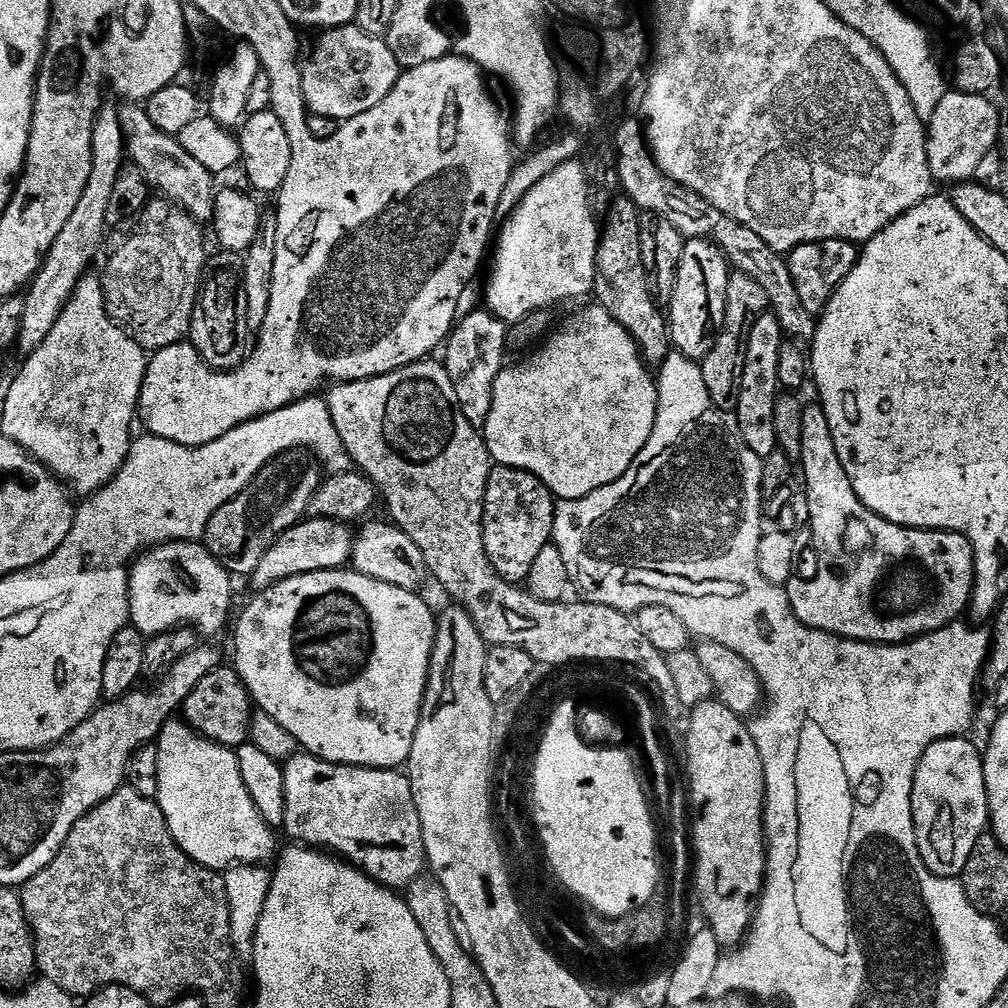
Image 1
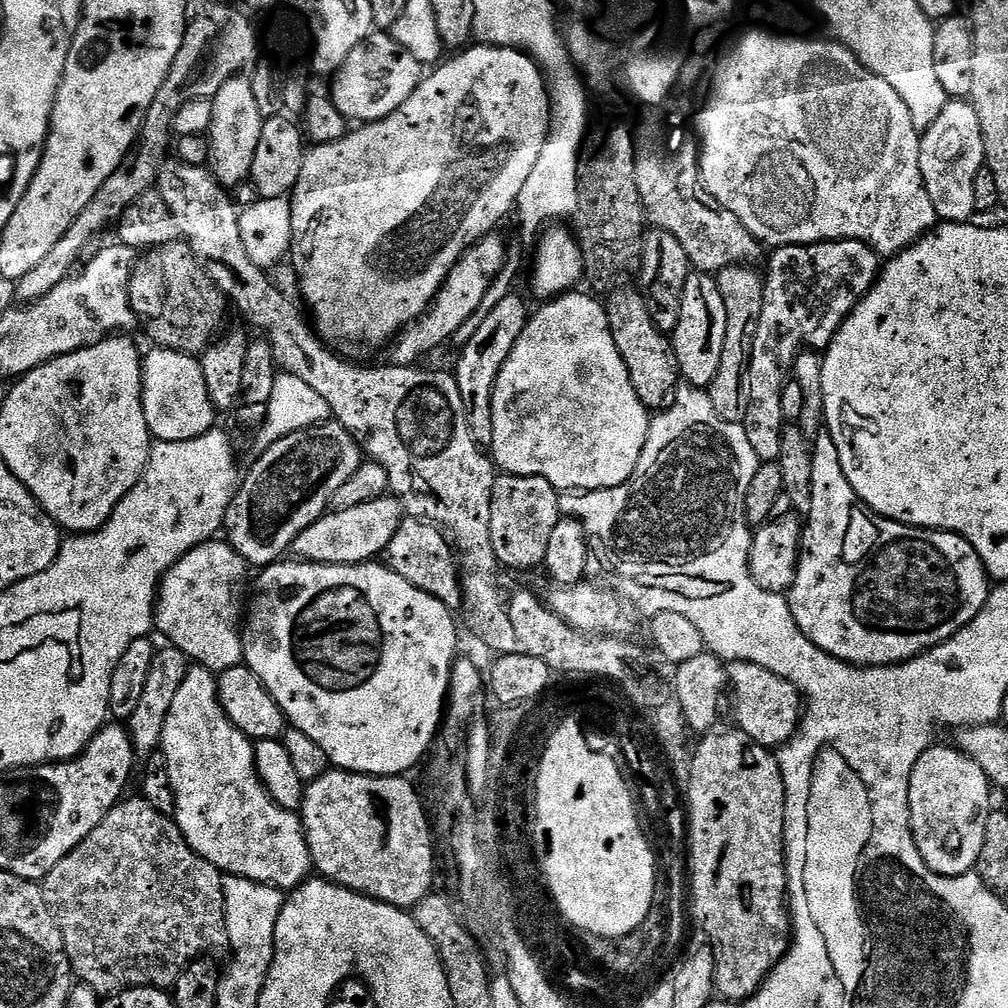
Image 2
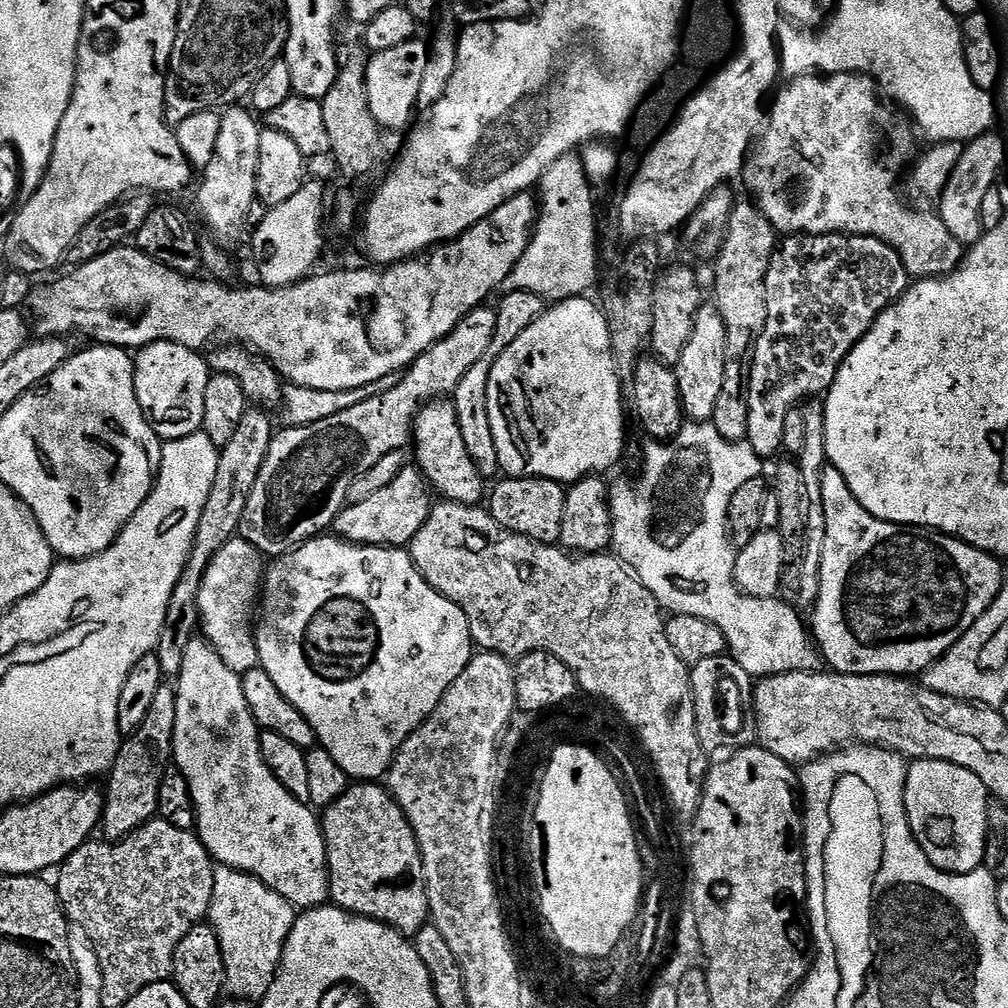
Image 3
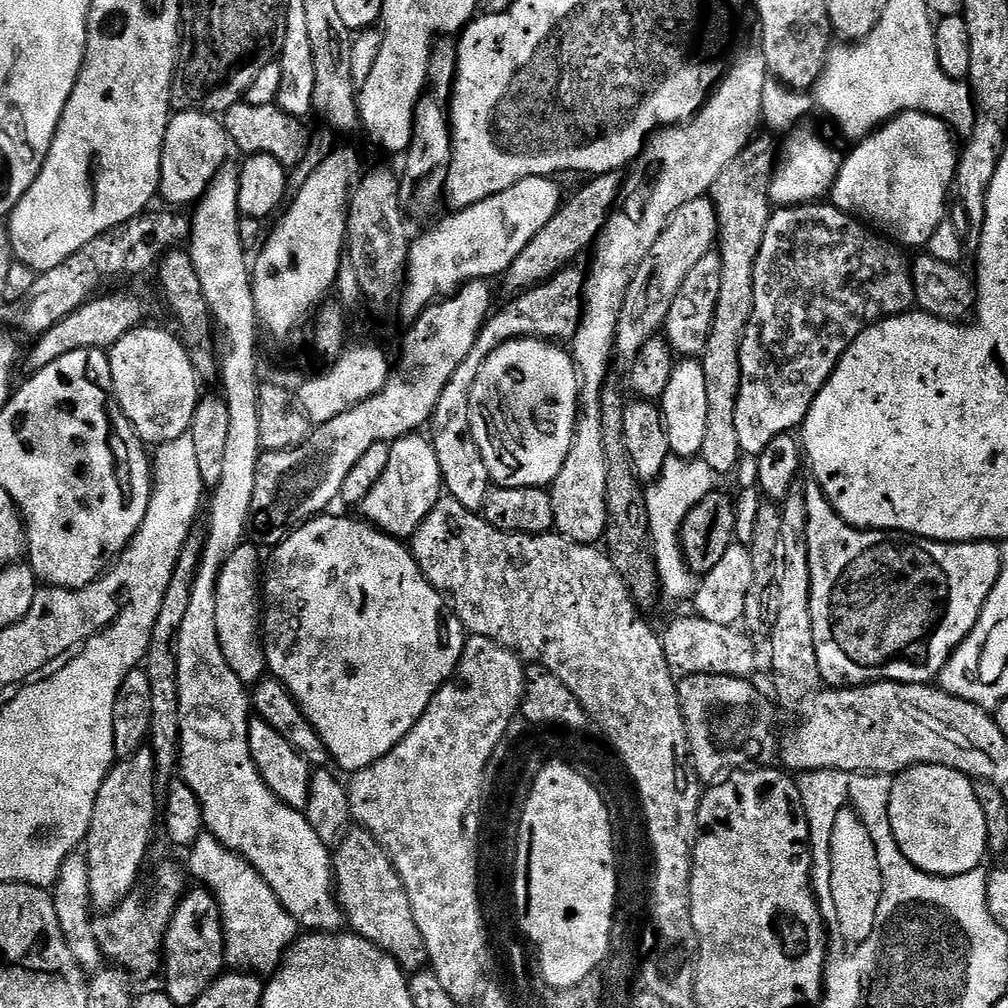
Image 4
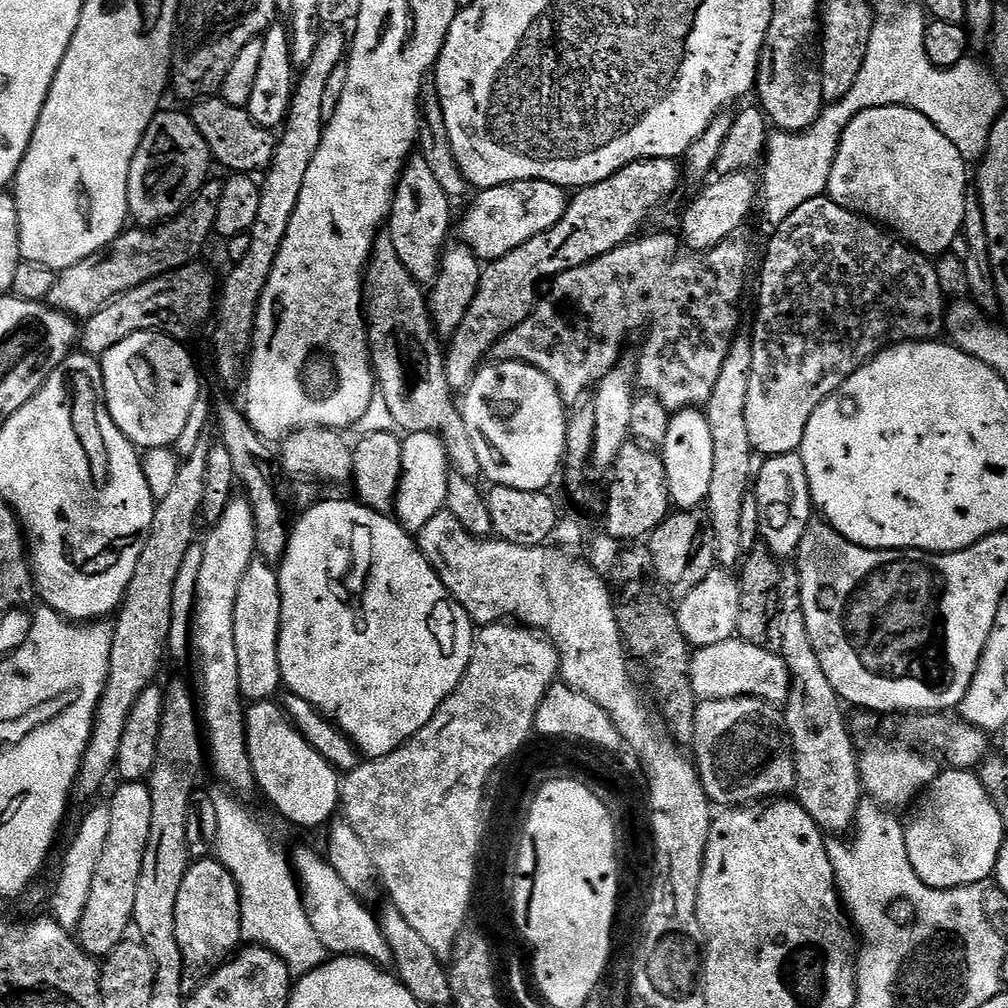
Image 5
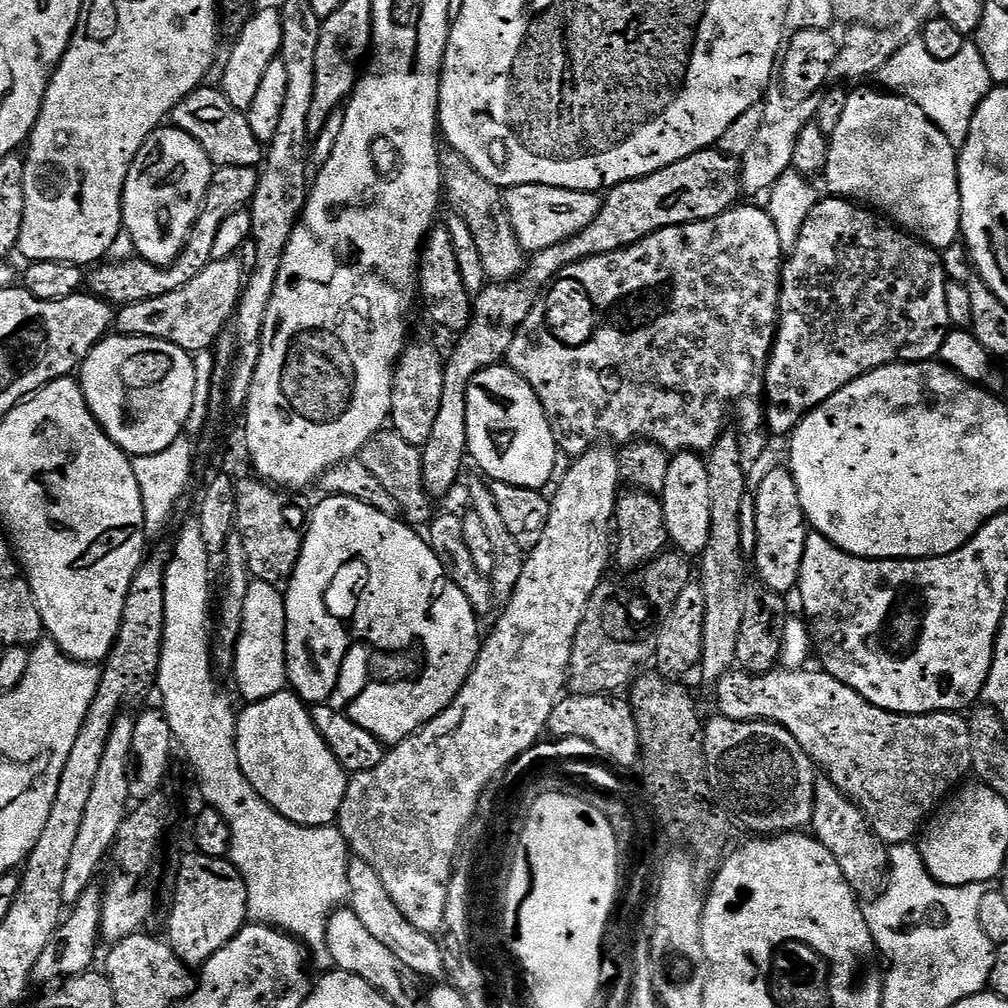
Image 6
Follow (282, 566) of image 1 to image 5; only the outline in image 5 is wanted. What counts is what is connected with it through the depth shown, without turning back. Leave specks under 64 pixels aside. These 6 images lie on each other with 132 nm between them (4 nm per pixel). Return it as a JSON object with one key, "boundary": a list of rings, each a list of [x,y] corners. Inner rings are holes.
{"boundary":[[[409,432],[403,437],[402,474],[396,492],[394,516],[410,534],[419,534],[422,526],[434,518],[434,514],[445,511],[448,496],[450,453],[444,439],[434,432]]]}

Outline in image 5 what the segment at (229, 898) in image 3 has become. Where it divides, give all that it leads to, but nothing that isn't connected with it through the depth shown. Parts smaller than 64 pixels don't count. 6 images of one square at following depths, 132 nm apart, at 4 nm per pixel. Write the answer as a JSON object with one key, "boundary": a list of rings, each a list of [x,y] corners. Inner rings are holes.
{"boundary":[[[220,786],[211,789],[210,795],[214,814],[218,817],[214,856],[222,866],[226,866],[226,870],[230,870],[240,891],[241,941],[270,950],[282,958],[293,977],[310,974],[329,959],[330,953],[322,946],[314,926],[310,926],[289,853],[287,856],[272,841],[267,826],[240,801],[243,799],[239,795]]]}

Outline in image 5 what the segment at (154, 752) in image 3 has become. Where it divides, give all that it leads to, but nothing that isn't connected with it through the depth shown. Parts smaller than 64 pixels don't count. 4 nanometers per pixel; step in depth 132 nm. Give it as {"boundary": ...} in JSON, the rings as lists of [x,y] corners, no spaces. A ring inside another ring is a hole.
{"boundary":[[[124,782],[121,788],[112,796],[112,801],[107,801],[110,810],[110,834],[106,834],[106,847],[102,849],[102,859],[94,870],[94,882],[90,886],[90,898],[86,901],[86,910],[82,914],[79,924],[75,925],[74,935],[81,948],[93,958],[106,958],[119,944],[123,944],[133,927],[132,915],[134,914],[134,893],[138,891],[138,874],[142,874],[142,858],[146,858],[146,842],[150,842],[150,789],[144,782]]]}

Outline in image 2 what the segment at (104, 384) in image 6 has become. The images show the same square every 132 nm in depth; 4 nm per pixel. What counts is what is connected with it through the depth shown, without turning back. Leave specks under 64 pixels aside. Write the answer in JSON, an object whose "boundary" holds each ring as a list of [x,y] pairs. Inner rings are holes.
{"boundary":[[[159,346],[151,349],[153,352],[142,360],[142,391],[144,394],[144,413],[146,422],[153,437],[162,440],[189,440],[213,431],[212,424],[218,417],[217,409],[212,406],[212,399],[206,390],[206,378],[202,374],[202,366],[195,355],[186,352],[175,352]]]}

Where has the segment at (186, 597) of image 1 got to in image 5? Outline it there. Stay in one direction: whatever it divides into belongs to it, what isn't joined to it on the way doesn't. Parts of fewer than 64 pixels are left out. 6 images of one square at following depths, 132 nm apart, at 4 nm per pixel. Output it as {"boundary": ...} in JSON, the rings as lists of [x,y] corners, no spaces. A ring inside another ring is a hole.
{"boundary":[[[259,558],[253,559],[252,564],[246,570],[246,574],[242,574],[242,586],[238,586],[238,598],[234,606],[234,642],[238,650],[238,682],[240,683],[240,694],[245,701],[248,700],[264,700],[268,702],[273,699],[272,696],[276,691],[279,693],[282,688],[282,681],[280,678],[280,667],[278,666],[278,634],[280,633],[280,578],[277,569],[273,567],[267,560]]]}

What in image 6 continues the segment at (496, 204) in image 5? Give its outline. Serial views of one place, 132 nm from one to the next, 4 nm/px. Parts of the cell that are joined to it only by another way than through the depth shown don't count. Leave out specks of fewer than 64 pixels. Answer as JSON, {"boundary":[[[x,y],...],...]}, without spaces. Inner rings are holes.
{"boundary":[[[541,184],[514,186],[504,192],[504,205],[514,226],[514,234],[528,254],[546,250],[586,230],[586,226],[590,226],[590,222],[598,216],[601,203],[601,197],[595,192],[579,192]]]}

